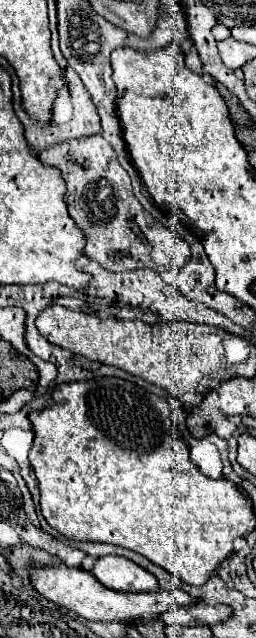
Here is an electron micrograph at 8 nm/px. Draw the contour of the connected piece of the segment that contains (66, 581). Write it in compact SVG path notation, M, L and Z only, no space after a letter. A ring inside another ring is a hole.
M58 565L58 567L32 567L30 569L30 581L34 585L34 589L46 597L48 601L66 607L70 611L74 611L76 615L84 617L84 619L92 619L92 621L154 621L162 611L170 609L172 605L194 605L196 601L192 601L192 597L188 597L188 593L184 591L172 591L172 593L164 593L164 591L150 591L150 593L122 593L122 591L114 591L114 589L106 589L92 573L78 569L78 567L66 567L66 565Z

